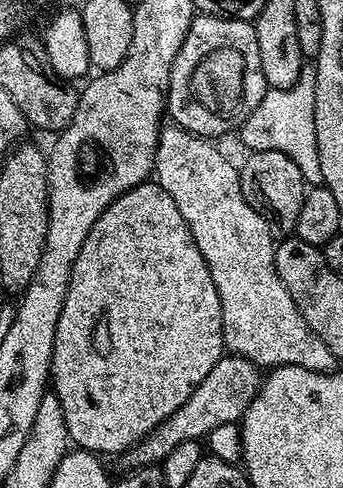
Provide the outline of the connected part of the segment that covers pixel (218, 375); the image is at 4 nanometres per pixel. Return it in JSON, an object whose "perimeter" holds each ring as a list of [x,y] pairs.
{"perimeter":[[[223,354],[216,366],[208,370],[208,378],[204,378],[204,382],[200,382],[200,386],[192,390],[188,402],[184,402],[184,406],[176,410],[176,414],[172,414],[163,424],[156,426],[133,448],[121,453],[123,469],[133,470],[161,465],[166,456],[172,454],[176,446],[180,446],[180,442],[201,441],[209,437],[210,432],[216,430],[216,426],[238,424],[248,406],[252,406],[252,398],[256,398],[262,381],[263,377],[257,364],[243,356]]]}

